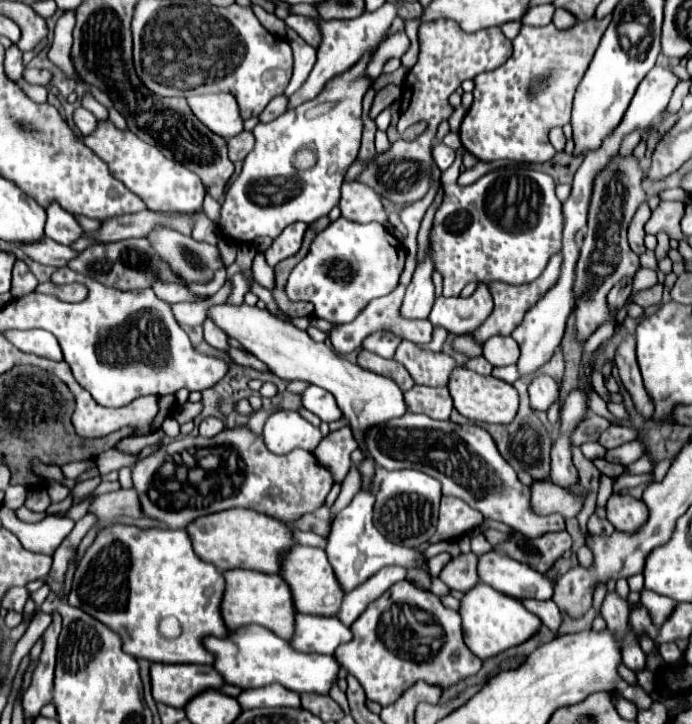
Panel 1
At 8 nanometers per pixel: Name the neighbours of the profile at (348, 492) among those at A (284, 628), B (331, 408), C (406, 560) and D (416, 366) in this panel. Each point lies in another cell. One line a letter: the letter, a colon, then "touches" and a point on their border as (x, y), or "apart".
A: apart
B: apart
C: touches (356, 494)
D: apart

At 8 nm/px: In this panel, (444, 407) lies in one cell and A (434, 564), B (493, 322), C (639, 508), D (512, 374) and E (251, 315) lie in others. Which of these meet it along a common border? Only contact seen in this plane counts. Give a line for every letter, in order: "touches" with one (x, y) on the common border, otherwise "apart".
A: apart
B: apart
C: apart
D: apart
E: touches (405, 401)

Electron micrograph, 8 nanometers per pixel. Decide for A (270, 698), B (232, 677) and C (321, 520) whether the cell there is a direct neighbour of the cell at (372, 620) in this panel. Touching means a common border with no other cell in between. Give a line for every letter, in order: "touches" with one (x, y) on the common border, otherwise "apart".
A: apart
B: touches (336, 659)
C: apart

